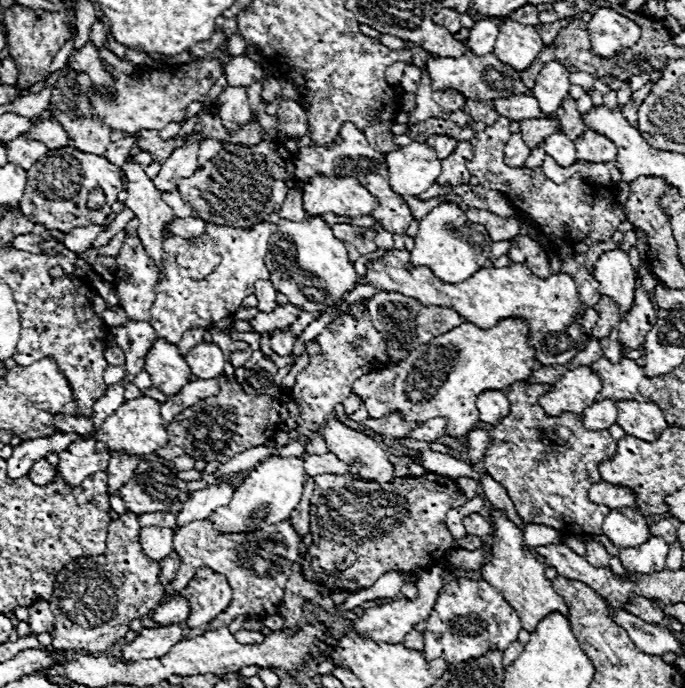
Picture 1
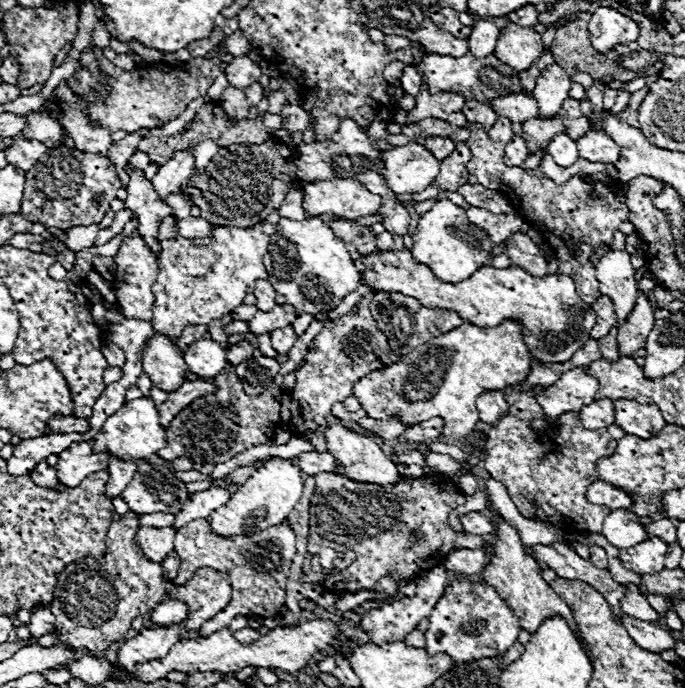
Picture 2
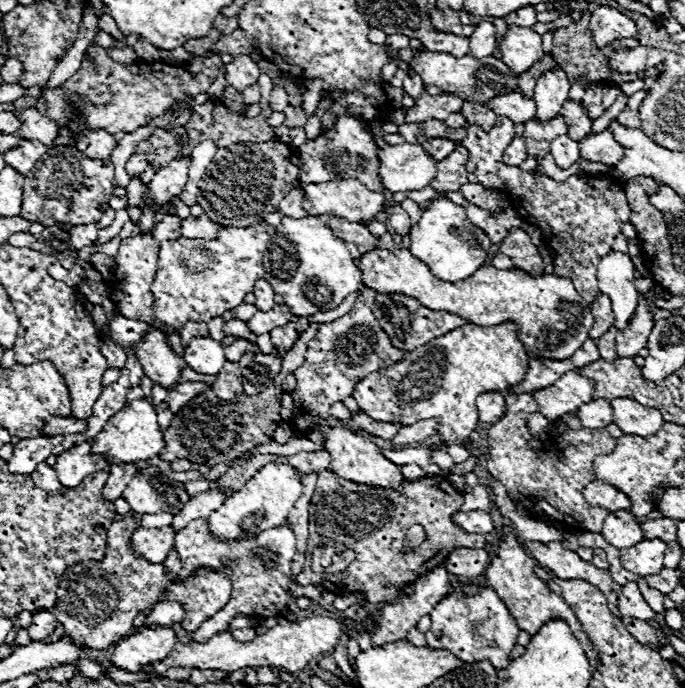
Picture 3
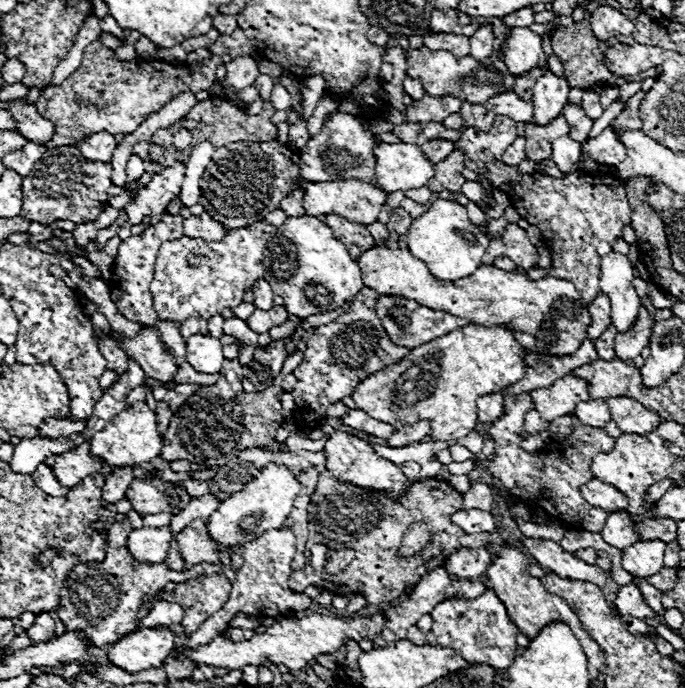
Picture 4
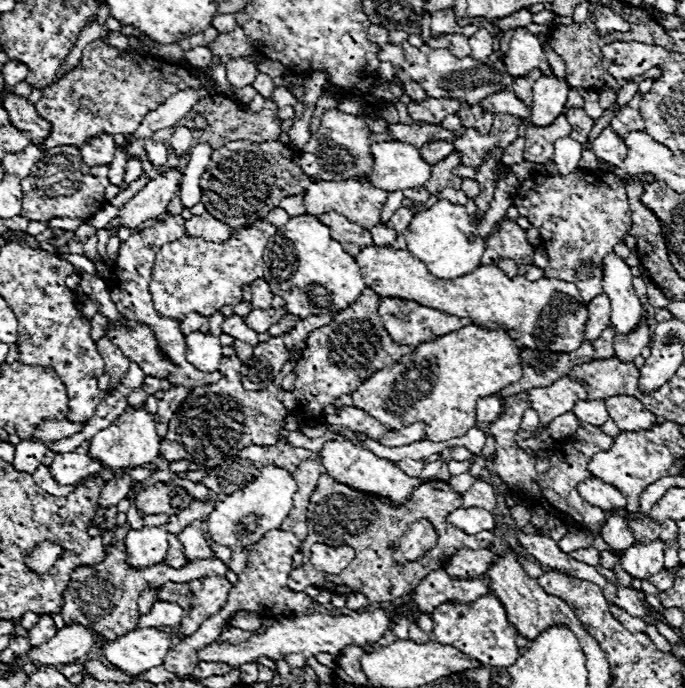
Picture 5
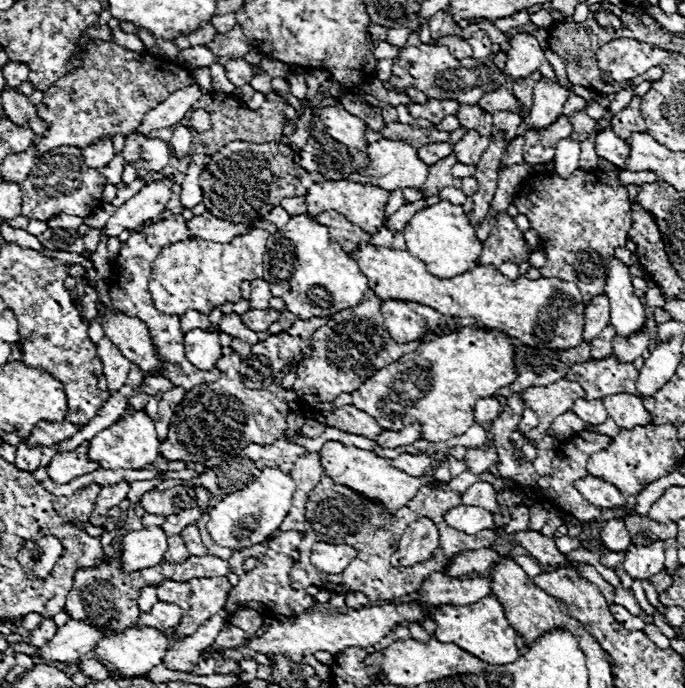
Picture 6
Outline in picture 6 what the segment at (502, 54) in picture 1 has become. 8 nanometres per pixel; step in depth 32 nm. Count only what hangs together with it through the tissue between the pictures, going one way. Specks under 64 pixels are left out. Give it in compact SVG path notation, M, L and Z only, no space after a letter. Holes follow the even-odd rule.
M516 32L516 34L512 36L512 40L510 40L510 50L506 52L506 70L504 70L504 72L506 72L512 80L520 80L520 78L532 74L534 70L540 70L540 74L542 74L544 78L548 78L548 80L556 80L554 68L552 68L552 66L548 64L548 60L544 58L544 50L540 48L538 40L536 40L532 34L528 34L528 32Z

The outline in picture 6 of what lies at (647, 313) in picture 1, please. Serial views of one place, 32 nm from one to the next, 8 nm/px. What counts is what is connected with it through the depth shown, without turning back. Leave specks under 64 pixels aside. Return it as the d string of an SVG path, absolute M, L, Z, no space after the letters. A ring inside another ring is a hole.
M642 328L638 334L632 334L628 338L624 336L614 336L612 340L612 348L614 348L614 356L620 362L634 362L638 356L642 356L642 352L650 346L650 336L648 330Z

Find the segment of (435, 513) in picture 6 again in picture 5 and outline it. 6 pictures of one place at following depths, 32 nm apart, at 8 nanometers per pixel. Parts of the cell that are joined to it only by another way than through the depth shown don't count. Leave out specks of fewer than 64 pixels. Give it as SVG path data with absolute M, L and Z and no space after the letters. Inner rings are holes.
M326 472L320 476L316 490L310 496L308 504L308 528L324 534L326 538L332 538L336 542L342 542L350 548L356 548L356 558L362 556L362 560L354 560L348 570L342 570L338 576L330 574L320 574L318 570L312 570L310 562L304 562L302 568L292 570L288 578L288 586L292 590L304 590L306 586L320 586L326 590L334 590L334 586L346 586L352 592L362 592L370 604L372 602L392 602L404 594L412 594L412 590L420 584L420 580L430 574L432 570L438 570L446 564L450 554L462 548L488 548L492 544L494 534L491 531L483 530L478 534L464 534L460 528L452 526L448 522L448 514L456 508L462 506L462 496L454 492L446 482L440 480L428 480L414 488L412 496L402 504L392 508L392 504L380 496L366 494L362 490L356 490L352 486L340 484L334 478L330 478ZM426 518L432 522L438 542L424 558L418 558L416 562L406 562L406 564L396 564L392 560L392 554L400 546L400 538L404 530L416 522Z

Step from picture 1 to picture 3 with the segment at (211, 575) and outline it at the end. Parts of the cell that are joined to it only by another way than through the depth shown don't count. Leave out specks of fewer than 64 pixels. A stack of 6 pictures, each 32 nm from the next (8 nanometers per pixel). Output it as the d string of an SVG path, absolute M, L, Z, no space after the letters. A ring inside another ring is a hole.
M202 568L186 582L170 584L164 598L184 602L188 618L184 618L182 628L188 632L196 632L202 622L206 622L228 604L230 590L230 580L224 572Z

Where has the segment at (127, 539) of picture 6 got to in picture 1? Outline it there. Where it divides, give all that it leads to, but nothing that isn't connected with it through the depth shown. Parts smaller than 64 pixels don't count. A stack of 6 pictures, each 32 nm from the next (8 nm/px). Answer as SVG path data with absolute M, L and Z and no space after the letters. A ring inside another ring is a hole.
M156 526L140 528L138 538L140 538L140 546L142 546L144 554L148 554L156 562L166 558L174 550L174 546L172 546L174 532L168 528L156 528Z

